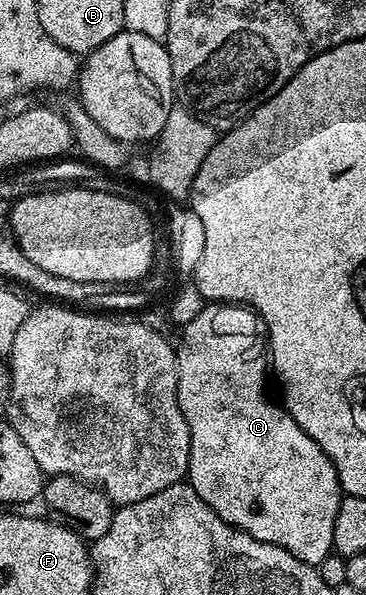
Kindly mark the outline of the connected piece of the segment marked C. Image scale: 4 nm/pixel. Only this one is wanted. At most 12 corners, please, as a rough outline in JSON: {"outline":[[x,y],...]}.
{"outline":[[242,304],[181,327],[190,486],[316,568],[344,497]]}

